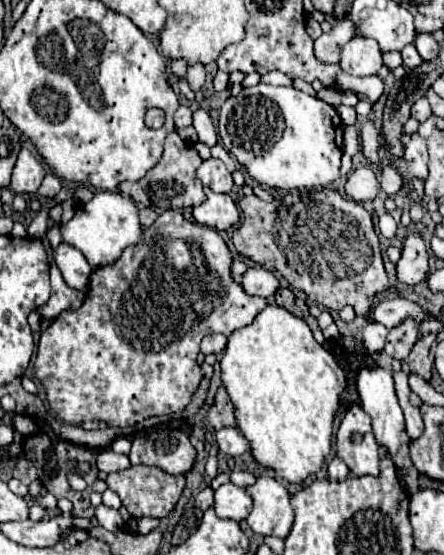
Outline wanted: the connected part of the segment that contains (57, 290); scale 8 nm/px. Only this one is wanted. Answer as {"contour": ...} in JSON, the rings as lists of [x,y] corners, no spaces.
{"contour":[[[56,264],[50,266],[50,284],[52,284],[50,300],[38,308],[38,314],[42,318],[54,320],[56,316],[60,316],[60,312],[64,312],[64,310],[76,310],[76,308],[82,306],[86,294],[80,292],[80,290],[70,288],[64,282],[64,278],[62,278],[62,274],[60,274],[60,270],[58,270]]]}

